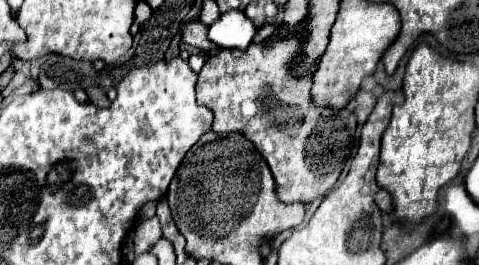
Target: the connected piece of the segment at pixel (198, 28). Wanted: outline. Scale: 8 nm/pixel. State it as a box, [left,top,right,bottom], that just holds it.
[182,23,218,51]

